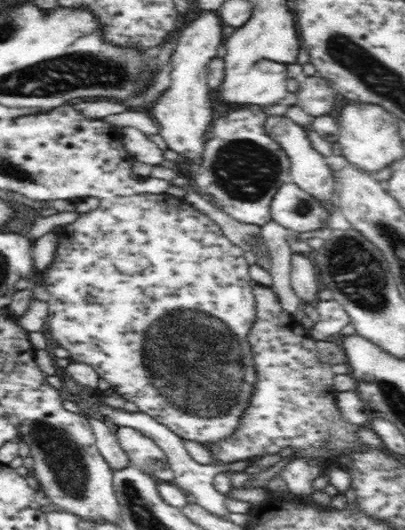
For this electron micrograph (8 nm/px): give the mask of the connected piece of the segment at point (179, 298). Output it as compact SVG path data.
M168 192L135 194L124 198L120 196L114 200L112 208L96 208L92 212L80 214L76 222L72 222L70 226L64 226L58 238L60 238L60 244L58 244L54 262L42 272L46 289L50 292L50 300L47 302L48 332L56 340L57 346L66 348L72 360L93 366L99 376L108 380L110 386L114 386L114 390L122 398L134 402L141 413L149 414L158 422L165 424L172 432L182 436L182 439L216 442L230 437L235 427L239 426L244 408L250 404L252 390L256 390L256 366L252 366L252 350L248 350L248 332L256 320L253 293L255 283L250 276L250 267L244 257L243 249L232 244L220 225L207 214L198 212L196 207L188 204L183 197L174 196Z

